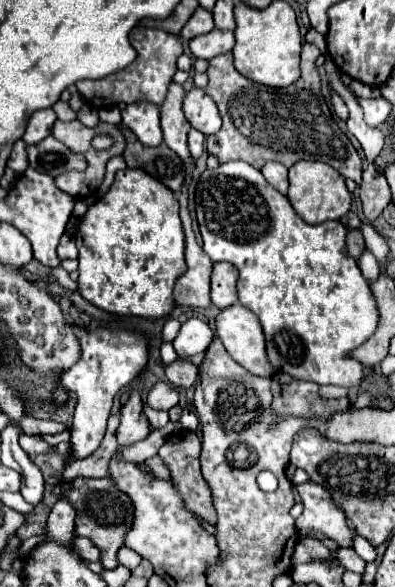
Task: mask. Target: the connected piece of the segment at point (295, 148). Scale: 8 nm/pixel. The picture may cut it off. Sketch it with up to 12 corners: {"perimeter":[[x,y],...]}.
{"perimeter":[[320,49],[284,89],[210,59],[218,163],[324,161],[360,185],[362,159],[320,93]]}

